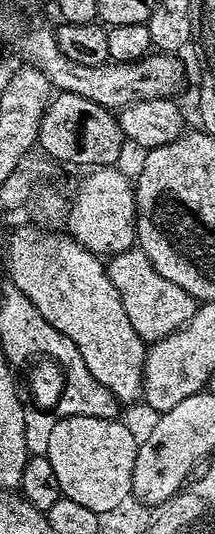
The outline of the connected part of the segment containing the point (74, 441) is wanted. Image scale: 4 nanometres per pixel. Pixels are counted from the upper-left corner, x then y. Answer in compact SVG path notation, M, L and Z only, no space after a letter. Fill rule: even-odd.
M85 415L61 417L47 433L45 455L53 463L63 496L81 503L94 513L114 514L115 508L131 497L133 463L137 463L139 441L119 419L93 419Z

